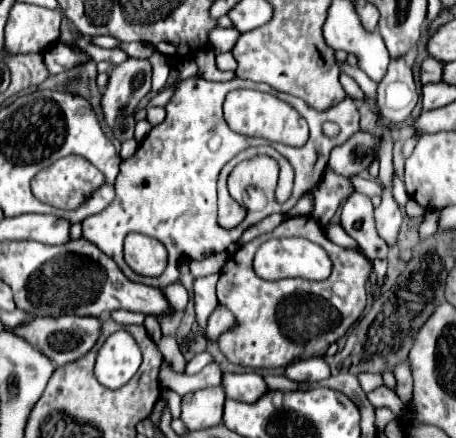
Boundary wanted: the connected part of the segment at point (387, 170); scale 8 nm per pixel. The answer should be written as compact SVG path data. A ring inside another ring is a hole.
M379 124L381 128L381 150L379 150L379 162L381 162L381 172L379 172L379 180L381 180L381 204L379 208L375 208L375 222L377 222L377 232L379 236L387 242L387 244L395 244L397 234L399 234L399 226L403 222L403 214L393 198L393 166L391 166L391 150L393 150L393 136L391 130L385 128L383 124Z

